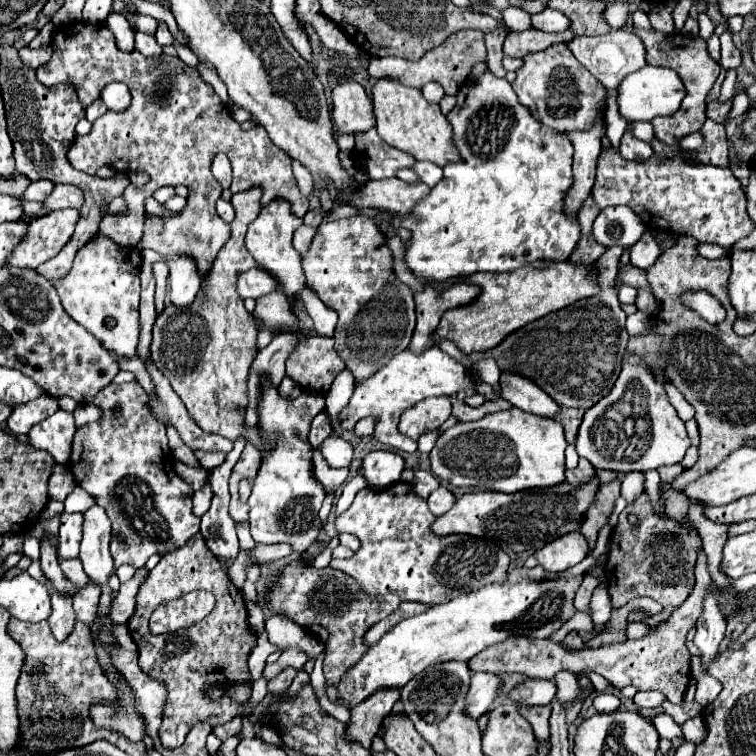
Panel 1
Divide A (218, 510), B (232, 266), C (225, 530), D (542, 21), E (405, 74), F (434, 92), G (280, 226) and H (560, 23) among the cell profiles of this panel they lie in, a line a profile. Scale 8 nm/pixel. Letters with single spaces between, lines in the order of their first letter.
A C
B
D H
E
F
G

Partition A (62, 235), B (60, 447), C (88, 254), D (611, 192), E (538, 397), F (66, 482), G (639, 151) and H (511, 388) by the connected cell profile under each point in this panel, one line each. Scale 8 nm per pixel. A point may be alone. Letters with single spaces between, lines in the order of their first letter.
A
B
C
D
E H
F
G

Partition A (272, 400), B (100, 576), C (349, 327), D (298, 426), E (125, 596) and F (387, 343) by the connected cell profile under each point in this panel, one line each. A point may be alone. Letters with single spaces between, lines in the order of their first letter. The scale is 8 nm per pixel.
A D
B
C F
E

